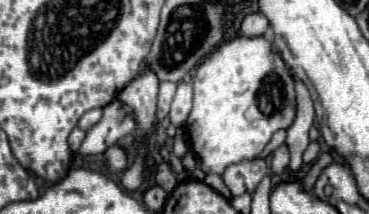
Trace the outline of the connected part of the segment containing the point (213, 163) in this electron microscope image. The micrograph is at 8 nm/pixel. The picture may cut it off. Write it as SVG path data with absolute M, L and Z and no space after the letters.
M238 36L216 48L198 66L194 76L194 108L184 128L200 168L206 174L222 174L232 162L260 156L272 134L288 128L294 116L294 80L274 46L264 36Z

